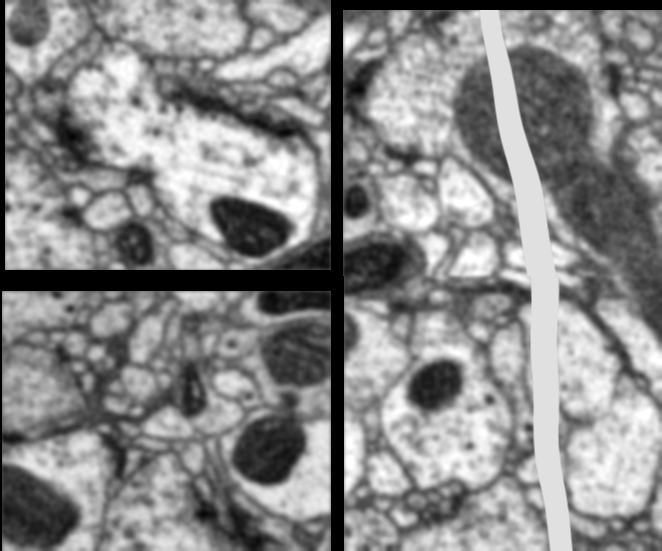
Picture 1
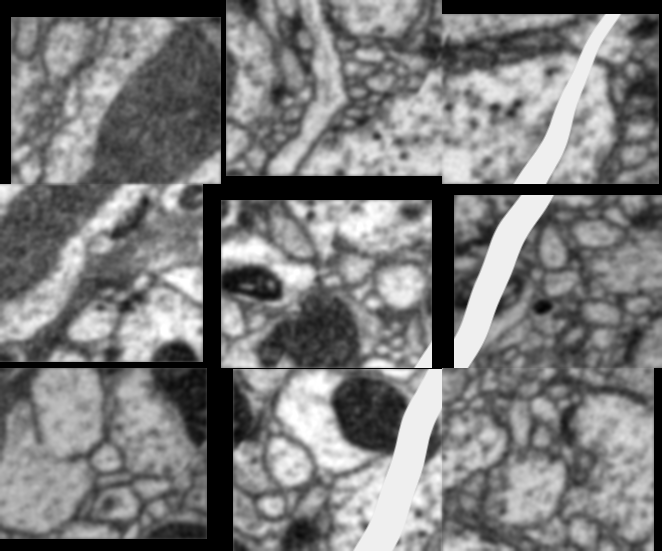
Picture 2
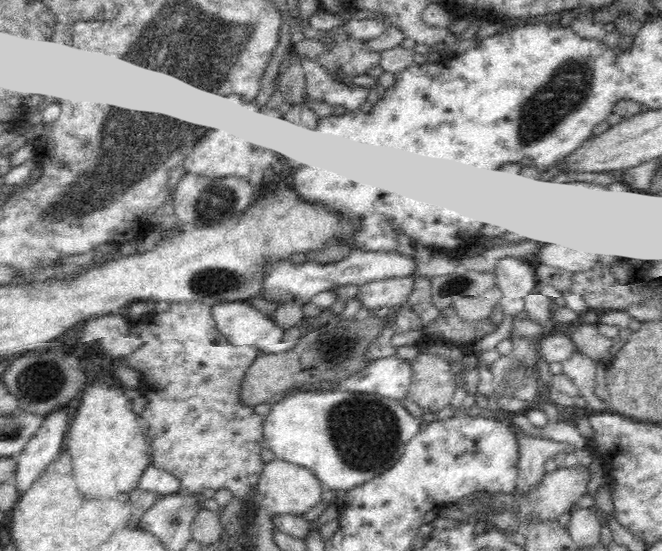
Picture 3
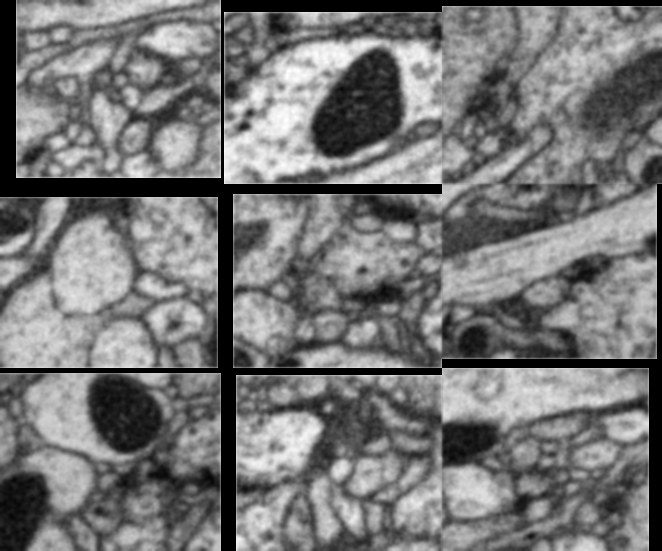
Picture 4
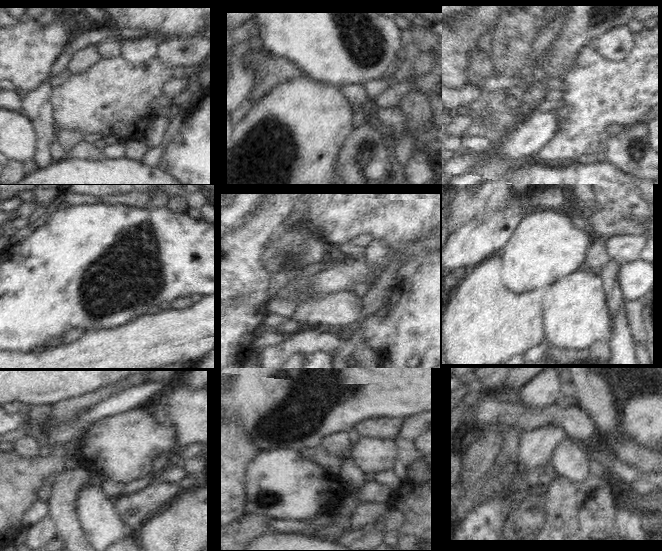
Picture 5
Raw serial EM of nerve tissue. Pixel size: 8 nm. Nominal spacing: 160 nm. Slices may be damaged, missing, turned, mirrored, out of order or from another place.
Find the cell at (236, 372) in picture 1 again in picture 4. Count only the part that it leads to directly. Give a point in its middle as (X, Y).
(590, 550)

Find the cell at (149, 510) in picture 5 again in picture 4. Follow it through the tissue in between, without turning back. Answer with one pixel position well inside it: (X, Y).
(135, 137)

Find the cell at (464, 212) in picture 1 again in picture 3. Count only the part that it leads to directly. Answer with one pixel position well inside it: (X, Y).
(225, 152)

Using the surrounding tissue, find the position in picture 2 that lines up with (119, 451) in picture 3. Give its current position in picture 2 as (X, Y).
(81, 424)

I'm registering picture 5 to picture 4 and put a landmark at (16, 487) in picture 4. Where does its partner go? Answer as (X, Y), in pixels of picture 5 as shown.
(257, 144)

